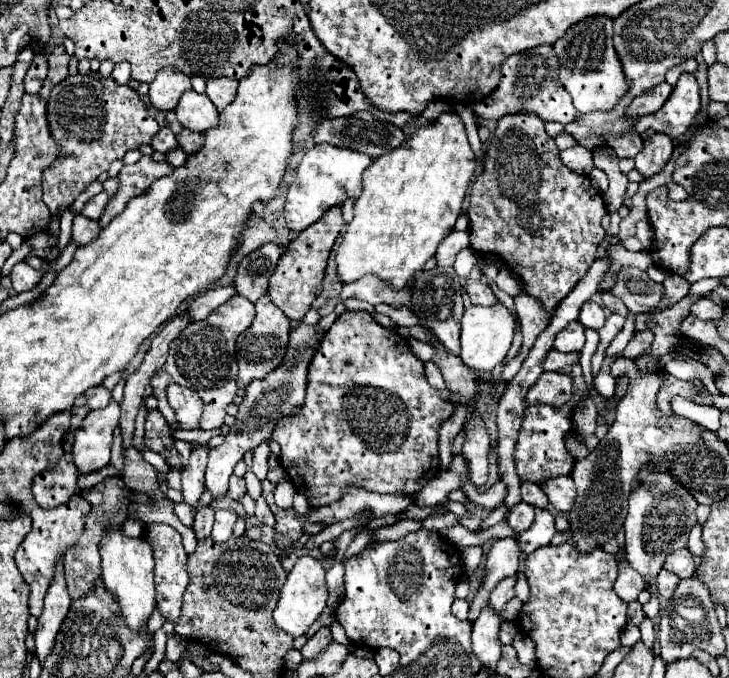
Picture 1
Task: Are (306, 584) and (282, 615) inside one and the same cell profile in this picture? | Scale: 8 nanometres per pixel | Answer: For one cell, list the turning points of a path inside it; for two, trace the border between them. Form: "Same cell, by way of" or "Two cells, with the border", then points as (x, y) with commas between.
Same cell, by way of (298, 599)

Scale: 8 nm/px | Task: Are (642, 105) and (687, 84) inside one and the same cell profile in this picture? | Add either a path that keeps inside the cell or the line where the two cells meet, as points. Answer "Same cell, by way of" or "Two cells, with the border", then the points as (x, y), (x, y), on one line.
Two cells, with the border (636, 119), (654, 114), (657, 110), (660, 110), (661, 106), (665, 105), (667, 98), (671, 95), (673, 87)

